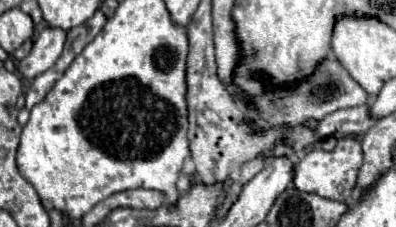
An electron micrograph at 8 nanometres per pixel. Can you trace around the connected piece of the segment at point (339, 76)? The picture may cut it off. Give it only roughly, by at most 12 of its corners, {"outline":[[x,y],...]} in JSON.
{"outline":[[324,60],[308,82],[254,98],[270,124],[296,126],[368,94],[338,60]]}

